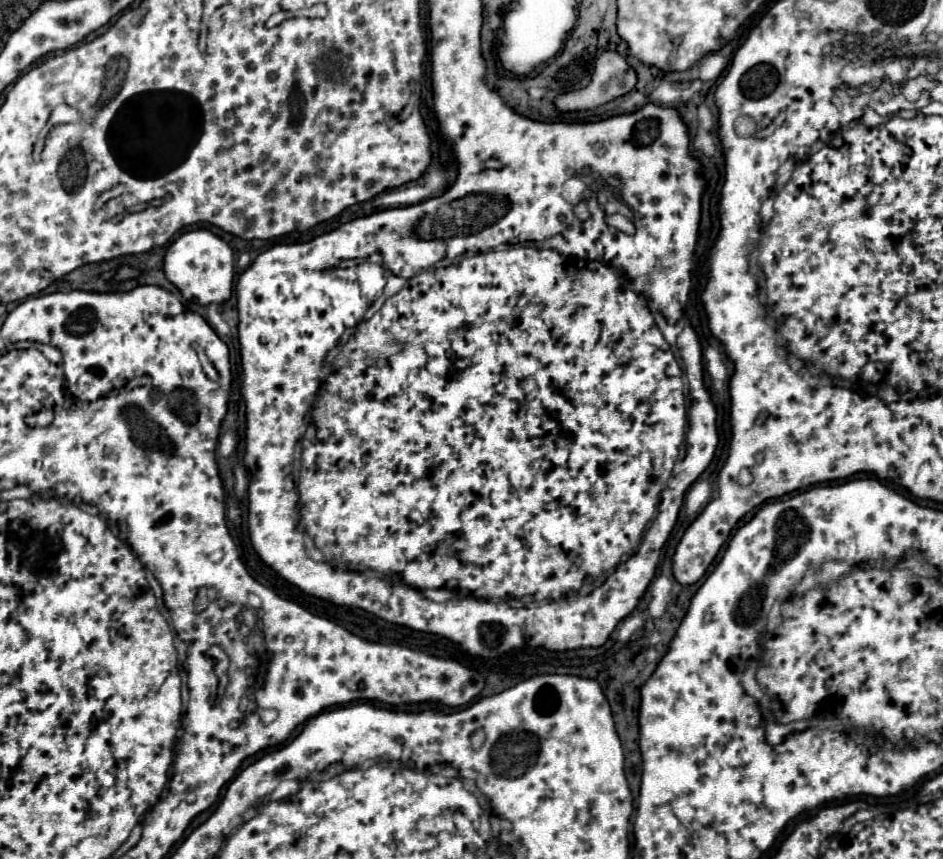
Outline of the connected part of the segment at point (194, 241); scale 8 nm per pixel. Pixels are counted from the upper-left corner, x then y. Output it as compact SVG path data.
M198 228L180 234L174 244L168 246L164 256L166 278L180 290L186 300L196 300L202 306L222 304L232 296L234 278L234 254L232 248L210 230Z

